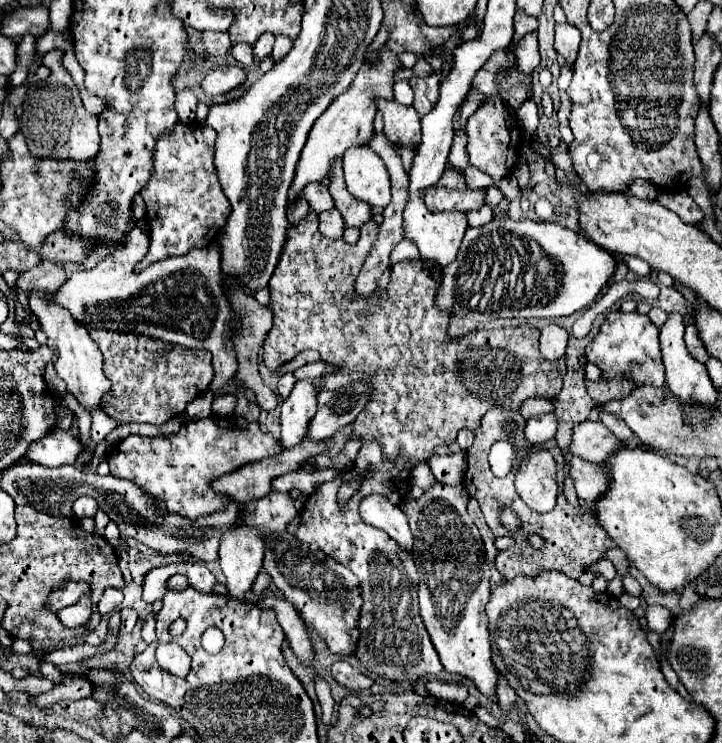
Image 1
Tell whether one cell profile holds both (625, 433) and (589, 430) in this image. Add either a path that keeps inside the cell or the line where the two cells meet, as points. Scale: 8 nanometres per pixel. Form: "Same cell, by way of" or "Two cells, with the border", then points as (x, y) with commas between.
Two cells, with the border (595, 418), (606, 425), (616, 437), (625, 442)

